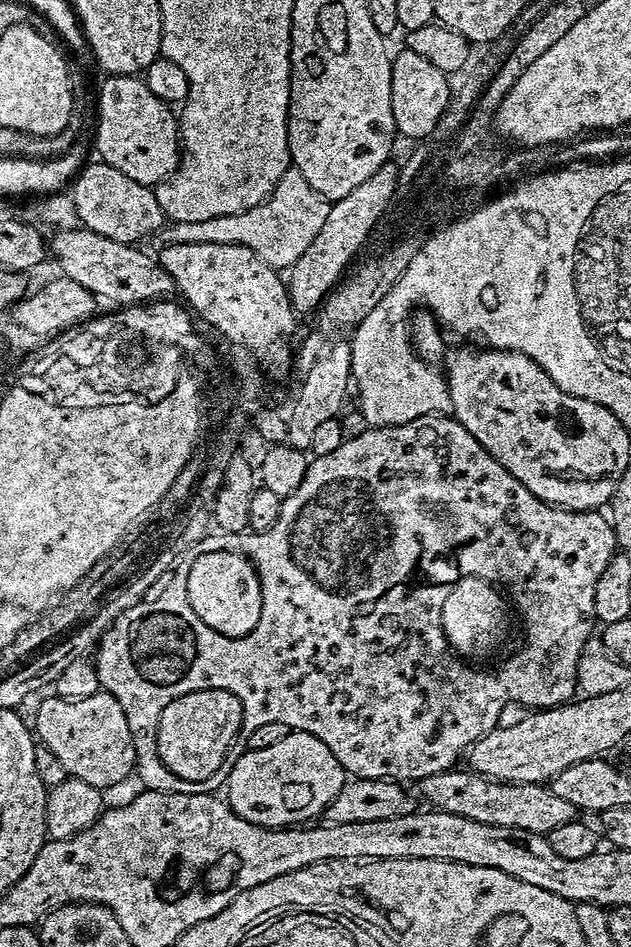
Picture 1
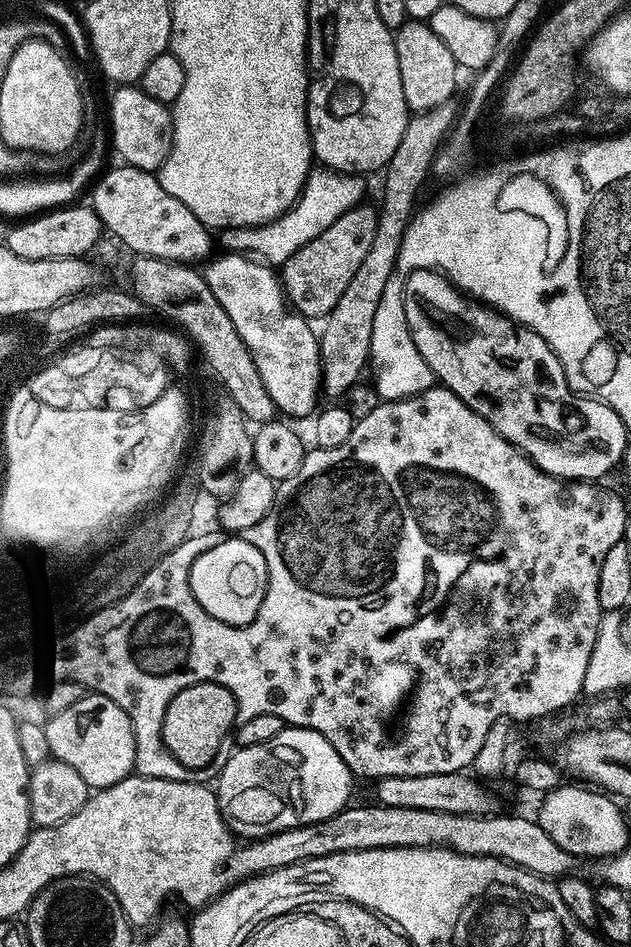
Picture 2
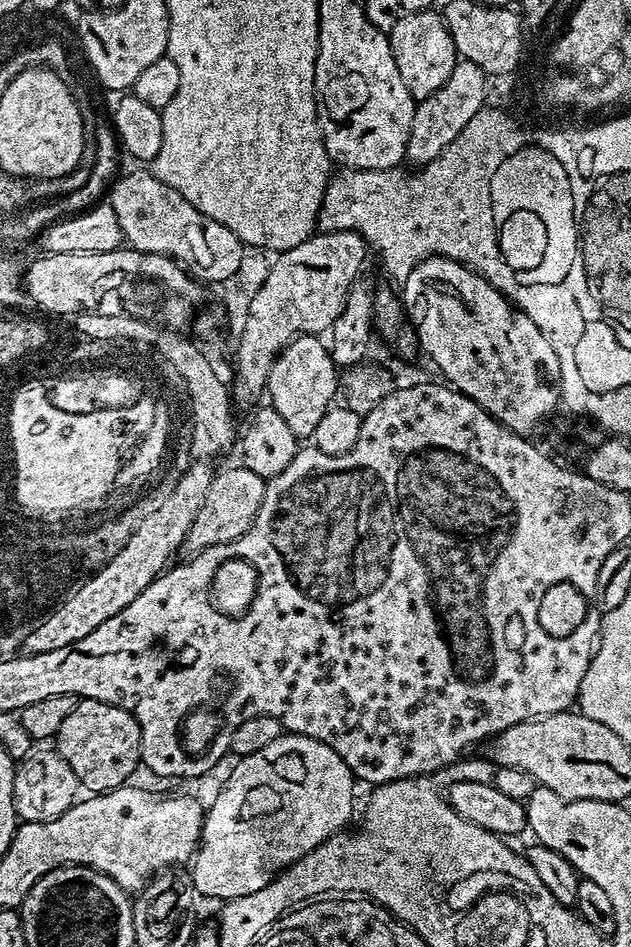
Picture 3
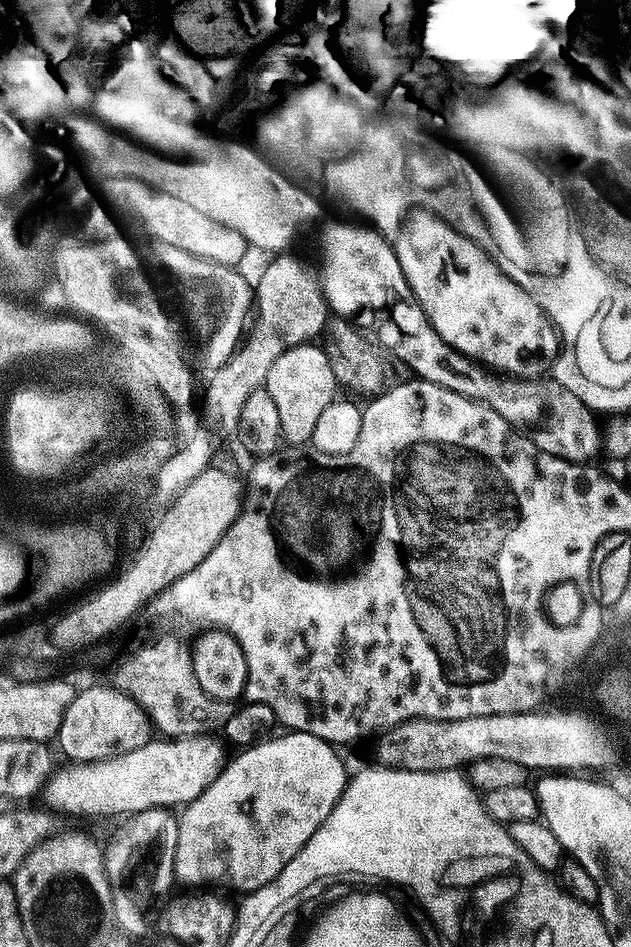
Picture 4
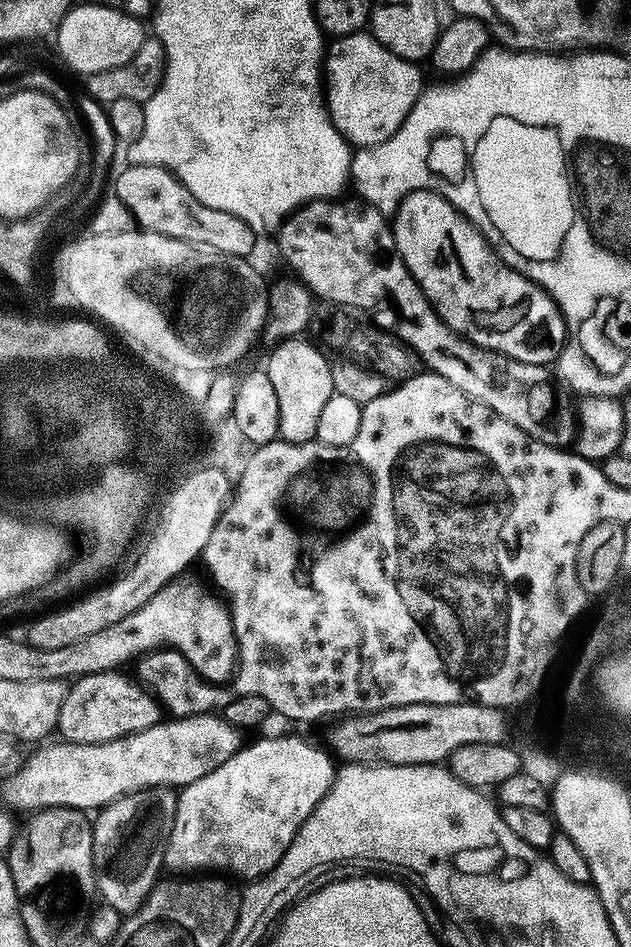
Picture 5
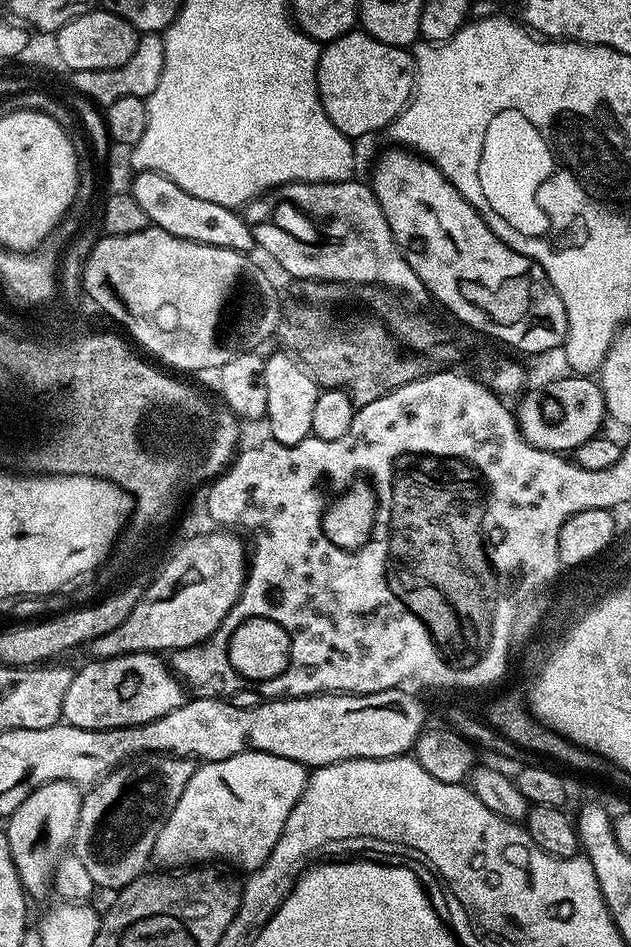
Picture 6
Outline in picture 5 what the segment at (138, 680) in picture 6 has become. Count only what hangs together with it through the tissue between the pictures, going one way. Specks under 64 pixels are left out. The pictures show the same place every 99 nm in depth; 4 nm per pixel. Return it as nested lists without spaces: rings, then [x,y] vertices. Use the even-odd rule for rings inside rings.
[[[113,670],[107,673],[108,684],[88,682],[85,683],[88,685],[85,686],[84,692],[72,692],[61,699],[60,707],[64,709],[64,720],[68,725],[59,735],[68,732],[63,738],[67,743],[101,744],[152,725],[154,720],[151,710],[148,709],[148,700],[144,697],[145,689],[139,683],[128,684],[127,678],[119,676],[120,674],[119,671]]]

